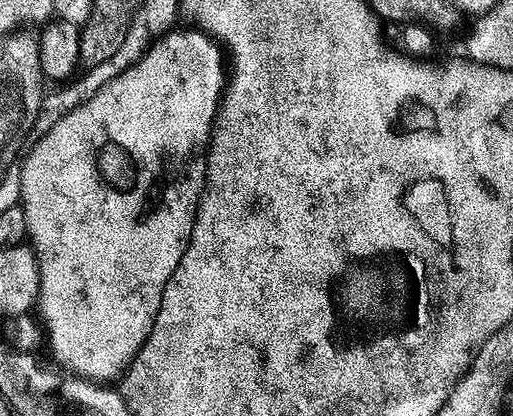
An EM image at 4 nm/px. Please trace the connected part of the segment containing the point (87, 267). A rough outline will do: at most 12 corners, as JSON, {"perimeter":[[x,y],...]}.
{"perimeter":[[172,29],[21,163],[37,315],[122,376],[191,240],[225,55]]}

